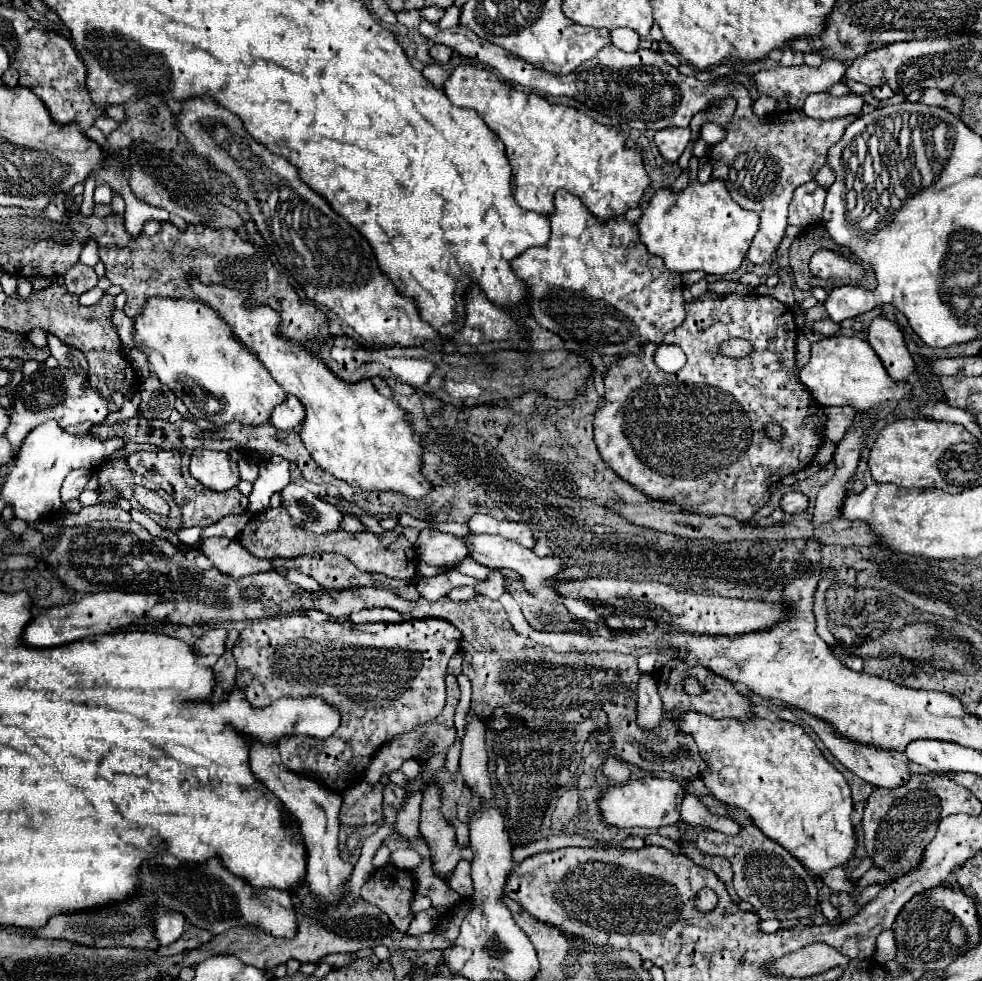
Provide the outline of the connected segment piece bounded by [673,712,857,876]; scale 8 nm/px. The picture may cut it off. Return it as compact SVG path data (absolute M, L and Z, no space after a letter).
M681 712L673 718L677 730L693 736L701 758L707 764L703 772L705 788L723 804L743 810L759 830L771 840L789 850L811 874L819 876L835 866L843 866L851 860L857 848L855 830L851 822L853 802L845 776L825 760L815 742L805 730L791 722L769 722L759 716L747 720L735 718L711 718L701 712Z

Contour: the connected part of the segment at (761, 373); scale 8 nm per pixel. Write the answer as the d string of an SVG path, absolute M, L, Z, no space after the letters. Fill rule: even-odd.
M707 292L687 302L685 310L685 322L665 336L665 344L677 344L685 352L685 368L679 374L659 370L653 362L657 344L645 344L637 356L613 364L605 374L605 406L595 414L595 444L603 460L643 494L673 502L679 510L705 516L729 514L743 522L769 502L771 486L813 462L825 440L827 414L797 378L797 326L791 308L769 296L717 296ZM731 338L749 340L753 352L745 358L719 354L719 346ZM771 422L783 428L779 440L769 438L765 430Z

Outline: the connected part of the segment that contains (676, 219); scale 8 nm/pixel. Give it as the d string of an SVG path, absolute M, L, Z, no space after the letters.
M709 180L707 184L693 182L679 194L667 188L657 190L637 226L647 250L663 258L663 264L673 272L703 270L705 274L723 276L741 266L759 228L759 216L735 204L723 180Z

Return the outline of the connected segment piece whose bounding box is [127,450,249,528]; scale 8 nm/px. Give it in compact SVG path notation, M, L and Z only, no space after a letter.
M137 452L131 454L127 458L127 466L129 470L133 470L135 474L145 476L151 482L157 482L157 486L169 486L169 494L173 496L175 504L181 510L181 520L183 526L211 526L215 524L219 518L227 516L227 514L241 514L247 510L249 500L247 496L243 496L237 488L231 488L227 492L211 492L207 488L203 488L203 484L199 484L191 474L189 474L189 454L179 454L179 452Z

